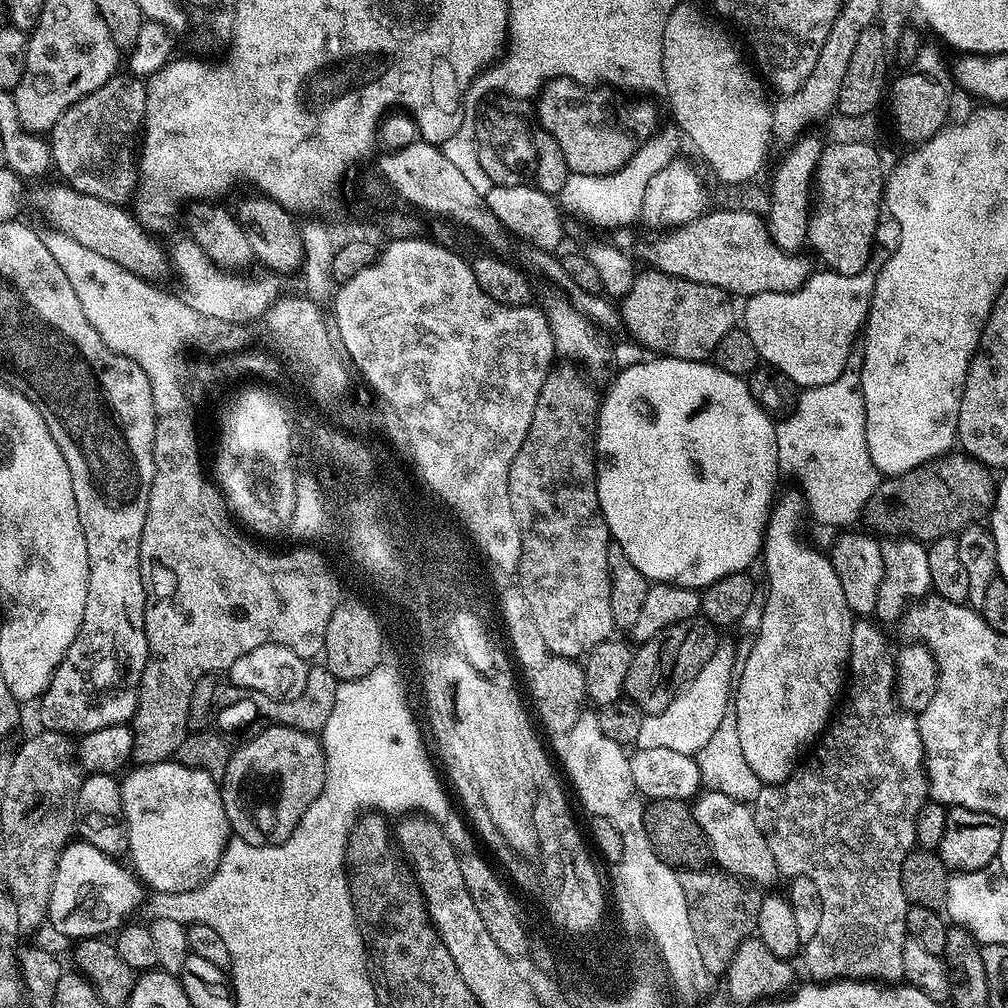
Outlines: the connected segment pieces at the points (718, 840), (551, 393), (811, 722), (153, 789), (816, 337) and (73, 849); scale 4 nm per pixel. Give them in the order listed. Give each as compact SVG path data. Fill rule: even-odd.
M704 790L695 797L690 811L697 826L704 831L704 837L708 839L711 859L717 860L715 863L723 871L742 876L760 886L765 886L775 878L777 857L770 854L770 848L766 846L764 835L758 830L754 814L747 803L726 798L726 794Z
M560 362L548 371L546 382L542 382L542 390L538 394L538 403L534 405L534 418L530 418L530 430L526 430L526 442L522 442L518 454L514 454L514 463L510 465L510 506L514 510L514 522L518 522L518 534L522 542L522 554L518 569L519 588L526 594L526 602L534 614L534 623L542 634L542 642L546 642L549 653L554 656L584 658L592 648L614 636L616 623L610 614L610 570L608 569L608 545L610 537L604 515L598 506L596 493L596 418L600 411L601 397L596 396L596 388L587 380L585 369L576 362Z
M783 492L773 503L768 524L764 527L762 564L764 560L768 588L762 622L755 629L756 641L748 657L743 658L734 684L734 711L738 718L742 755L746 757L746 762L750 762L750 770L758 774L761 785L781 784L792 775L802 757L819 741L833 719L834 709L846 688L850 630L854 623L854 613L848 609L846 594L842 594L842 582L838 582L838 574L834 574L831 559L825 553L823 556L818 549L811 548L799 536L806 519L804 492Z
M145 764L133 767L123 777L120 793L124 807L124 825L128 828L127 855L132 856L131 867L135 875L152 892L185 892L206 883L214 874L230 839L218 781L202 770L194 770L184 764Z
M831 270L813 271L807 282L790 292L763 292L747 297L742 304L742 328L754 342L756 355L765 365L782 370L801 389L826 386L834 382L853 354L854 345L868 322L868 311L872 301L872 291L876 280L860 273L853 276L836 273Z
M68 843L56 863L47 923L53 924L66 938L104 938L115 933L131 917L128 915L139 906L145 892L141 881L120 862L89 844Z

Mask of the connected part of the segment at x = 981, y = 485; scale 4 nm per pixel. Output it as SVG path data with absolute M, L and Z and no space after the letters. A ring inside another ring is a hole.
M945 454L902 476L881 479L865 504L863 522L873 528L873 533L881 532L876 534L884 538L931 542L943 536L956 536L983 521L996 500L993 473L967 454L956 455Z

